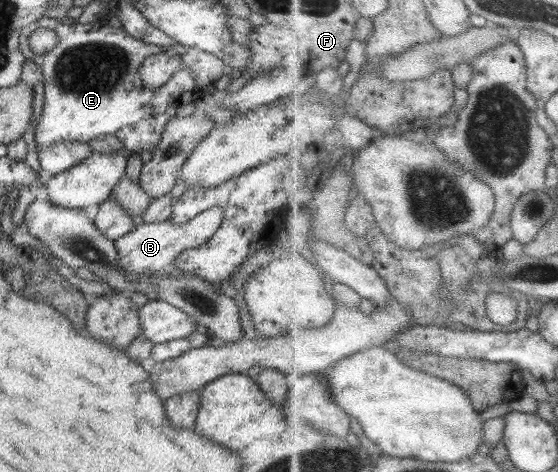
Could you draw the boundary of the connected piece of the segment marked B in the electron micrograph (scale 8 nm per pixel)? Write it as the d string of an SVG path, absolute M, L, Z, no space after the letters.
M215 206L202 211L183 225L175 225L170 220L154 224L136 223L131 231L114 241L118 253L118 266L126 273L144 273L145 275L173 268L173 261L177 255L185 248L193 249L205 245L220 228L223 218L223 210Z

